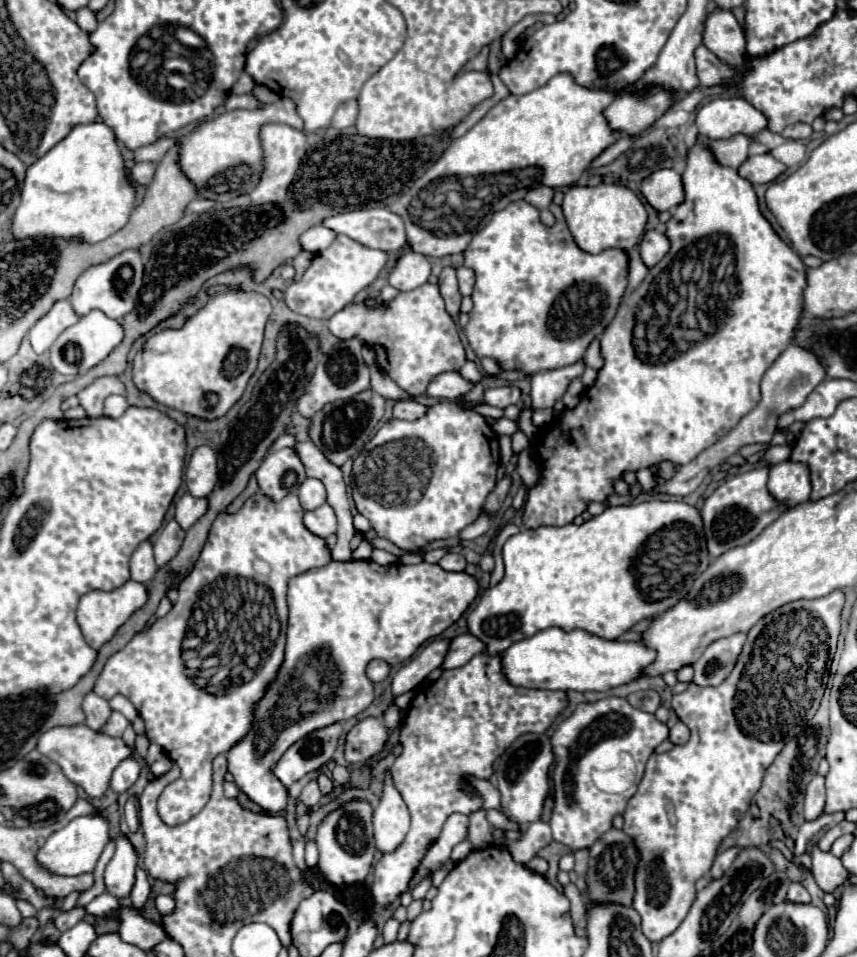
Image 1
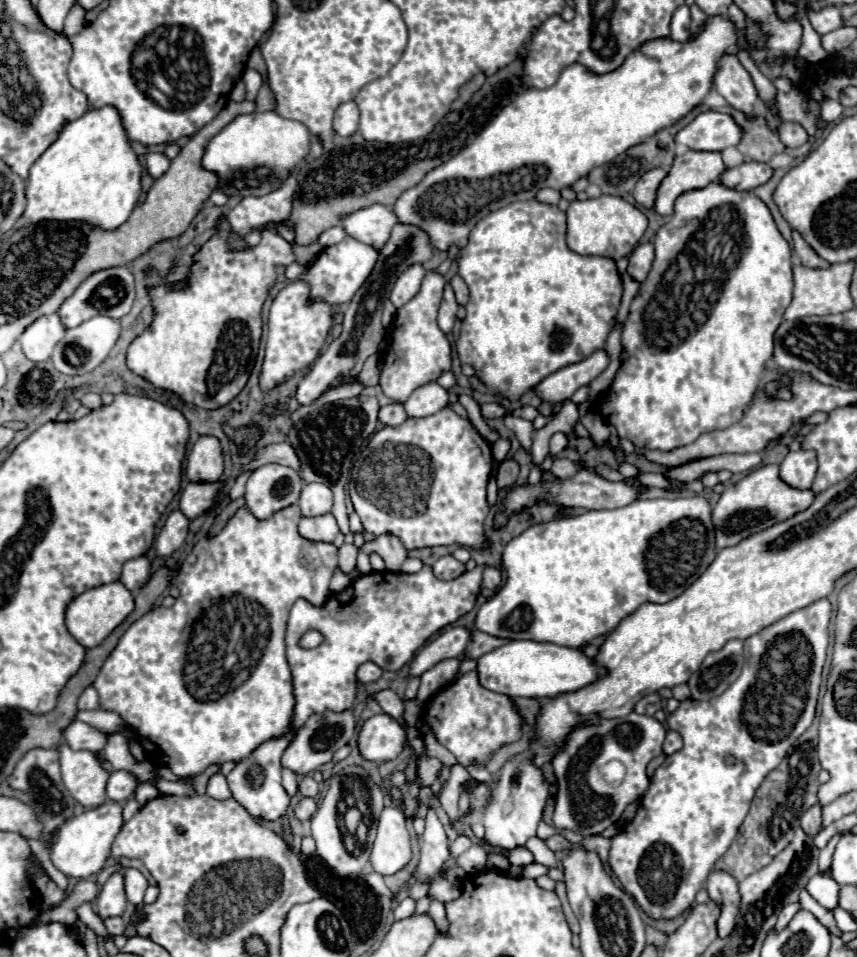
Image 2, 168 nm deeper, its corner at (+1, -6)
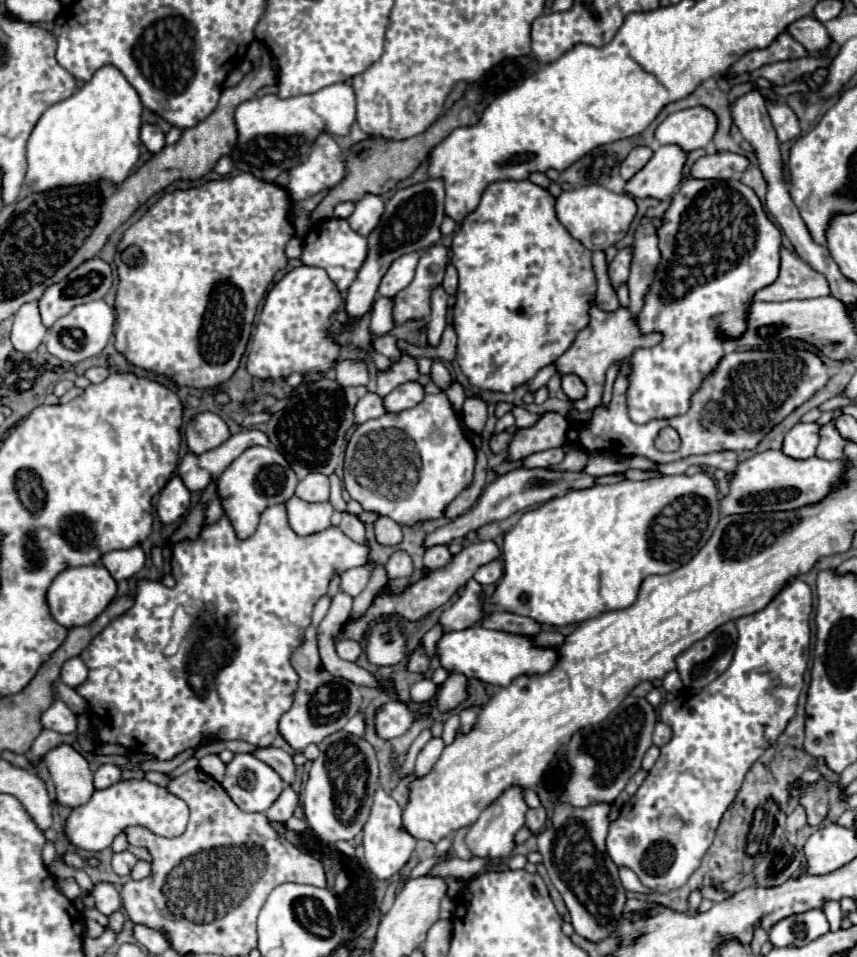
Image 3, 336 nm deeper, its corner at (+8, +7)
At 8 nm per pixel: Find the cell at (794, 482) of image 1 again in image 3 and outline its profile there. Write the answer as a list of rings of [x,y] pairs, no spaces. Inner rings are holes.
[[[797,423],[783,441],[783,453],[793,459],[809,459],[815,455],[819,441],[817,423]]]

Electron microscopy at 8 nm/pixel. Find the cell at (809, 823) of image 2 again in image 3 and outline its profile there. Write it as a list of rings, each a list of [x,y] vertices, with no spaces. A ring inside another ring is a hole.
[[[797,807],[789,817],[787,817],[787,827],[789,827],[789,831],[791,833],[795,833],[795,831],[799,831],[801,827],[805,827],[807,825],[807,813],[805,813],[805,807]]]

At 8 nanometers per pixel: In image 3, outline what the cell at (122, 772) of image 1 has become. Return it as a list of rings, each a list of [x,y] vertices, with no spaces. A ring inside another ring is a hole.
[[[101,765],[95,771],[95,787],[97,789],[107,789],[121,781],[121,769],[117,765]]]

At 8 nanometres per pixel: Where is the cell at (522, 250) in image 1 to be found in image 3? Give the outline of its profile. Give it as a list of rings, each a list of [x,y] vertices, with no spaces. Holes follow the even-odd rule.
[[[531,181],[491,183],[483,191],[483,197],[477,209],[465,217],[465,221],[459,225],[459,231],[453,235],[451,263],[459,271],[459,289],[457,289],[457,303],[455,303],[455,333],[459,339],[457,341],[457,363],[461,371],[469,377],[473,387],[479,387],[483,391],[503,391],[503,393],[513,391],[515,387],[531,381],[539,369],[555,363],[555,359],[571,347],[571,343],[577,337],[577,331],[581,331],[589,323],[589,309],[591,309],[591,303],[595,303],[595,295],[597,295],[597,279],[595,279],[595,271],[591,263],[591,251],[585,249],[577,239],[573,239],[569,231],[559,223],[555,215],[555,197],[547,189],[537,187]]]

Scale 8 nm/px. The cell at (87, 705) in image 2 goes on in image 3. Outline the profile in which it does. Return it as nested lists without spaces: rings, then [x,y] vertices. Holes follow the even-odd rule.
[[[79,657],[69,659],[63,669],[61,669],[61,681],[65,685],[69,685],[71,689],[77,689],[79,685],[83,685],[87,681],[87,667]]]

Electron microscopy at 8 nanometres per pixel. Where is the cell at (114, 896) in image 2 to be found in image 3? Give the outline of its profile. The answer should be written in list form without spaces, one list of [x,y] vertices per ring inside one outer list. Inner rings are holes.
[[[97,883],[93,889],[93,899],[95,899],[95,907],[103,915],[111,915],[113,911],[117,911],[121,907],[119,891],[111,883]]]

